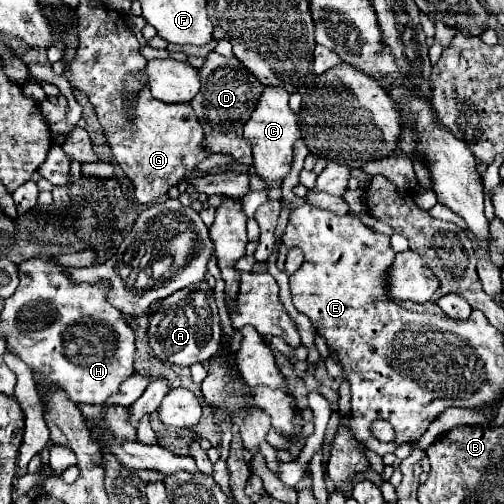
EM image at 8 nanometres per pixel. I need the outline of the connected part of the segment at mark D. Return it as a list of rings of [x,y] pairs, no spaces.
[[[211,51],[205,57],[205,63],[199,69],[199,77],[201,89],[191,105],[203,125],[203,147],[211,153],[231,153],[235,161],[251,165],[251,145],[247,143],[247,139],[243,139],[243,123],[247,123],[251,111],[255,111],[255,103],[259,101],[265,85],[261,85],[255,75],[251,75],[235,57],[223,57],[217,51]]]

